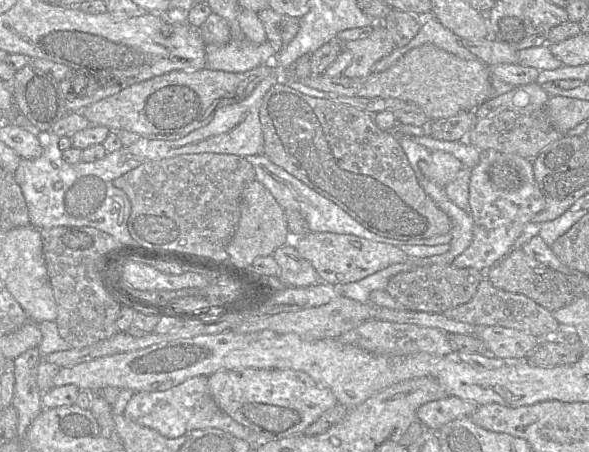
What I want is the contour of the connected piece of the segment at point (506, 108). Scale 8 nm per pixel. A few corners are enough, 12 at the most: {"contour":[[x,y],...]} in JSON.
{"contour":[[538,83],[475,109],[466,141],[534,160],[562,136]]}

